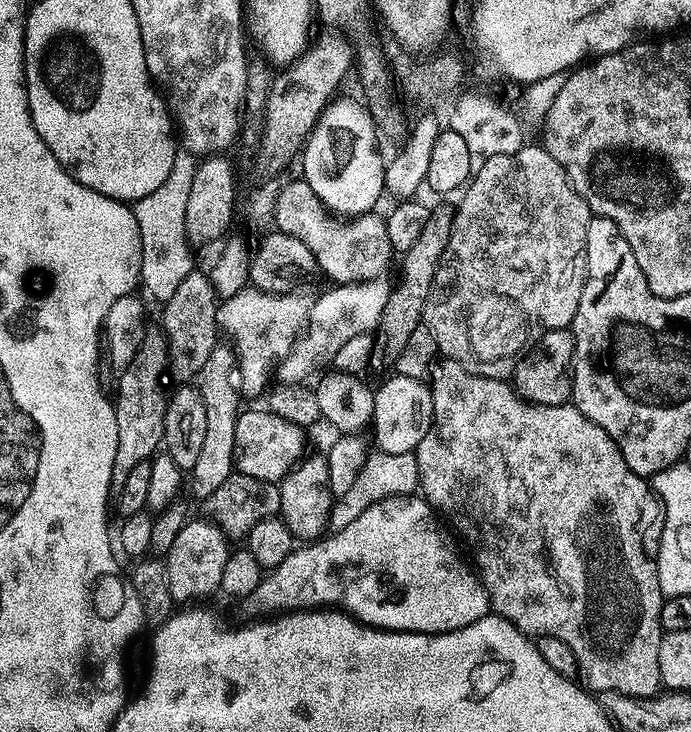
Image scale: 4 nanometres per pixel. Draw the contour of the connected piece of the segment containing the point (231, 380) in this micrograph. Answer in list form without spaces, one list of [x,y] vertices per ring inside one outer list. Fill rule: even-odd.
[[[224,342],[217,343],[215,350],[210,354],[210,359],[200,372],[198,387],[206,404],[206,433],[202,442],[201,454],[190,469],[190,488],[200,500],[207,500],[214,494],[226,478],[232,475],[235,467],[234,428],[240,413],[240,400],[242,396],[236,381],[238,356],[235,349]],[[193,480],[193,482],[192,482]]]

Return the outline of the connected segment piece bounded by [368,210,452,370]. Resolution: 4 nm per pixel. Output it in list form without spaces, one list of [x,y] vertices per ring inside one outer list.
[[[433,211],[430,222],[422,230],[418,242],[410,246],[408,252],[403,253],[404,274],[402,276],[402,286],[397,285],[391,294],[386,310],[382,314],[380,324],[372,336],[372,353],[368,368],[389,368],[395,369],[398,356],[406,347],[406,342],[410,342],[410,337],[414,335],[414,330],[424,318],[424,303],[430,294],[430,286],[434,282],[434,270],[442,258],[442,250],[446,250],[446,242],[450,242],[450,230],[452,229],[452,212]]]

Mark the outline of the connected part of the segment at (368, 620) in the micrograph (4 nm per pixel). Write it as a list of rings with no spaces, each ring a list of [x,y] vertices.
[[[420,494],[392,496],[387,497],[385,500],[374,501],[373,505],[362,511],[362,514],[359,514],[358,518],[355,518],[346,530],[329,535],[321,542],[297,547],[296,551],[290,554],[290,558],[286,558],[286,562],[282,562],[265,575],[263,582],[258,586],[255,599],[257,601],[261,600],[268,608],[276,608],[272,610],[302,610],[309,607],[339,606],[355,616],[360,623],[370,624],[373,628],[382,628],[389,632],[426,632],[435,634],[438,632],[453,632],[459,628],[470,626],[481,620],[483,616],[489,615],[488,592],[484,588],[483,580],[474,571],[473,565],[469,561],[467,564],[460,557],[455,542],[448,540],[447,534],[444,533],[445,525],[442,520],[442,525],[440,525],[439,519],[441,520],[441,517],[438,515],[437,509],[433,508]]]

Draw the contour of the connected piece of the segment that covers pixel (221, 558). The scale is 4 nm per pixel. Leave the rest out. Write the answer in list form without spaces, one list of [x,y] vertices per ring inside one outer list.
[[[192,518],[179,531],[174,544],[166,554],[168,573],[170,574],[170,594],[173,601],[200,602],[203,596],[220,592],[222,570],[226,567],[226,558],[230,551],[229,537],[224,529],[211,519]]]

